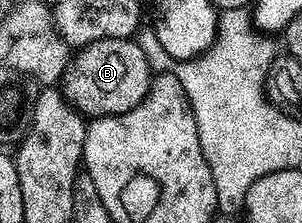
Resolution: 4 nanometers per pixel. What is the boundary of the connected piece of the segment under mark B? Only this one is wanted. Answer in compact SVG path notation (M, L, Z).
M127 37L99 39L72 58L63 78L63 92L78 113L89 119L114 117L131 111L149 94L149 57L135 42Z

